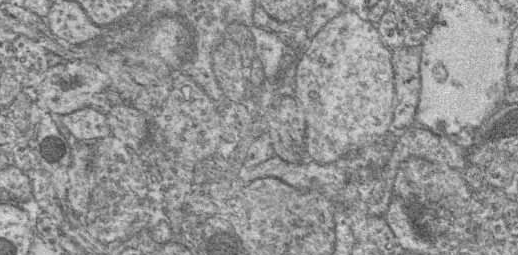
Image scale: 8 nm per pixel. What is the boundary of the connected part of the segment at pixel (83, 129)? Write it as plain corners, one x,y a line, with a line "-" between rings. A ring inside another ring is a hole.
92,107
64,115
61,122
78,142
94,143
111,135
106,115

